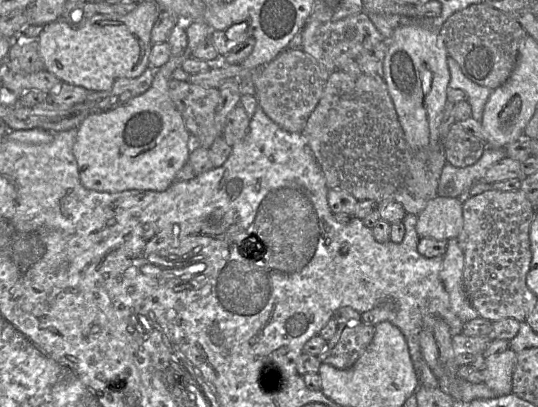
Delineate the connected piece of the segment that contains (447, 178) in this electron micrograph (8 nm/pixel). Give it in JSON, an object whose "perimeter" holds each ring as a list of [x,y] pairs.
{"perimeter":[[[487,147],[480,159],[471,166],[454,167],[445,162],[439,178],[437,195],[458,198],[468,192],[472,185],[484,177],[490,167],[505,156],[505,148]]]}

